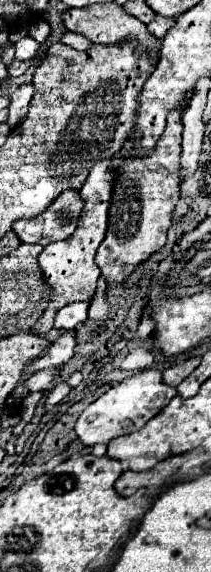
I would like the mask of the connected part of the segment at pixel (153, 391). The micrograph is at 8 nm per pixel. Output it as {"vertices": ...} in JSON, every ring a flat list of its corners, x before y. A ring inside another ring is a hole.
{"vertices":[[157,369,139,371,121,383,113,385,107,393,103,393,95,403,91,403,75,423,77,437,83,445,97,445,103,441,111,441,119,435,127,435,131,431,139,431,149,419,153,419,173,397,177,389,163,383,163,373]]}

